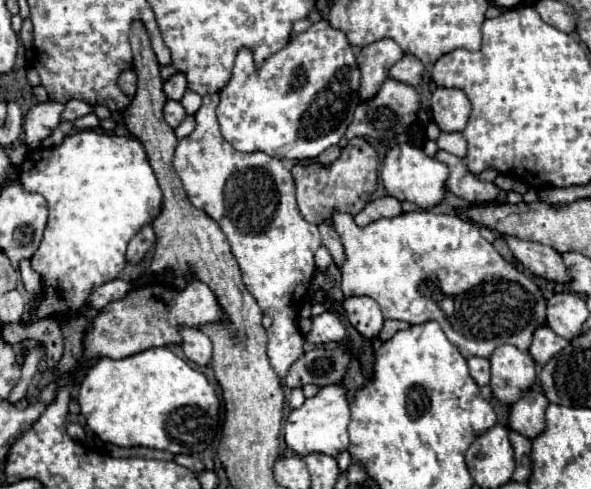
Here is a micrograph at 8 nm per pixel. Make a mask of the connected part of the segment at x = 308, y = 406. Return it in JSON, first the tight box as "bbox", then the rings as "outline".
{"bbox":[285,385,351,457],"outline":[[[325,385],[315,397],[305,399],[299,409],[293,409],[285,421],[285,443],[291,451],[305,457],[309,453],[325,453],[337,457],[349,447],[347,425],[351,421],[349,401],[343,385]]]}

